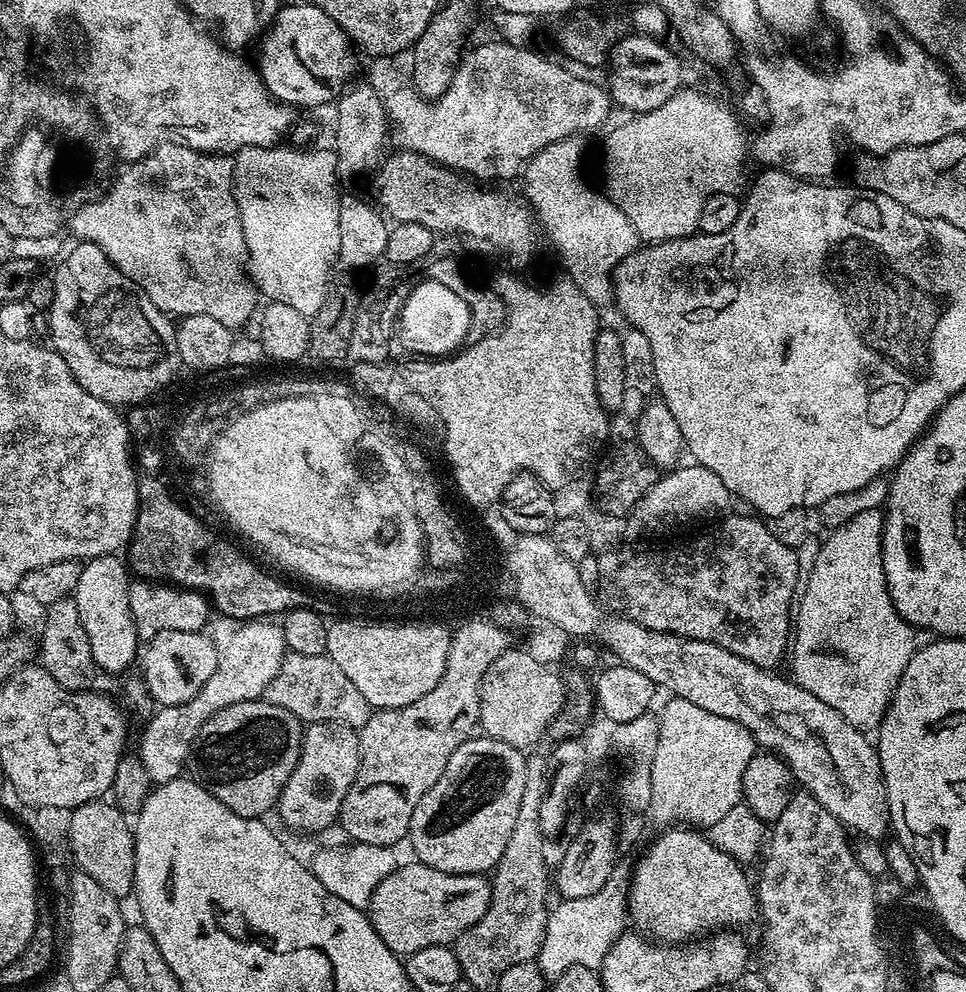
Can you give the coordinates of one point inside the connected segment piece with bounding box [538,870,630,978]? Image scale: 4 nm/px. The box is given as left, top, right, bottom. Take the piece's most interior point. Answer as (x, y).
(581, 932)

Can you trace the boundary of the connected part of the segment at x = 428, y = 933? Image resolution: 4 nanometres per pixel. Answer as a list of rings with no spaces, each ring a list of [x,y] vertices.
[[[419,862],[411,863],[396,867],[391,879],[377,886],[366,909],[368,921],[374,926],[378,938],[382,938],[388,949],[401,958],[426,946],[451,945],[467,928],[472,928],[484,917],[480,908],[486,908],[484,900],[476,904],[476,896],[472,896],[483,875],[475,880],[452,880],[454,874],[427,868]]]

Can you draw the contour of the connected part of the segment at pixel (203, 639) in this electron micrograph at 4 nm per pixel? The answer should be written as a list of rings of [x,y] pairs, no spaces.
[[[174,630],[159,631],[151,637],[142,652],[140,666],[143,666],[142,678],[148,687],[149,697],[157,705],[185,704],[210,682],[210,676],[220,667],[222,655],[219,647],[212,645],[210,637],[203,631],[178,632]]]

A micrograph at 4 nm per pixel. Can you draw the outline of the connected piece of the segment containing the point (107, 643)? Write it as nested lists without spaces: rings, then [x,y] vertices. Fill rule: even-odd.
[[[116,554],[95,556],[81,567],[74,599],[78,612],[82,614],[82,624],[86,626],[86,636],[90,638],[90,648],[94,650],[96,667],[101,673],[124,672],[138,660],[142,648],[142,637],[136,633],[134,614],[130,606],[133,589],[128,585],[130,568],[120,561]]]

